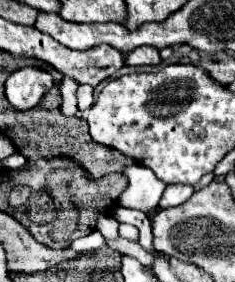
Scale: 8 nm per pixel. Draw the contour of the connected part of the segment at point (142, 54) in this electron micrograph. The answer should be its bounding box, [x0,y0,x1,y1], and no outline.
[125,47,163,65]

